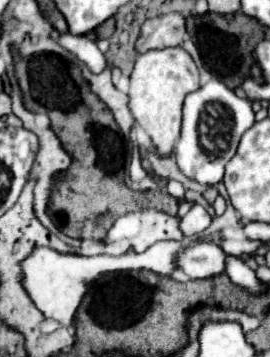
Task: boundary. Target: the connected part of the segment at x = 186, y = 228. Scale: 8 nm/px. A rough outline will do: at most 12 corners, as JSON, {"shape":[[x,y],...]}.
{"shape":[[200,204],[182,218],[180,230],[198,236],[210,226],[212,216]]}

